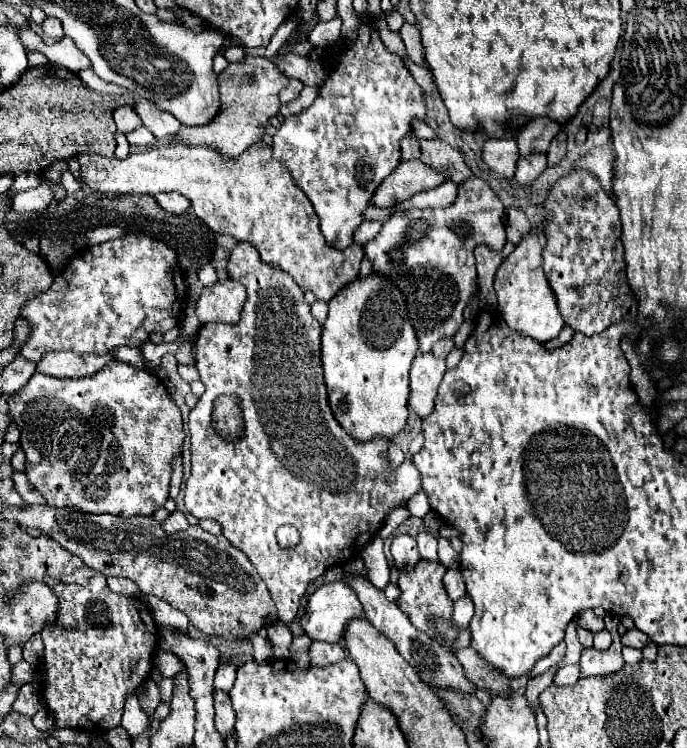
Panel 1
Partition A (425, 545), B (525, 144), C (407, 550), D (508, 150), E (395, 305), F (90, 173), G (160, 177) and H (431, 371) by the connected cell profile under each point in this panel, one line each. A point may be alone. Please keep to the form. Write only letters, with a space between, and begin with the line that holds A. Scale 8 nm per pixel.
A
B
C
D
E
F G
H

